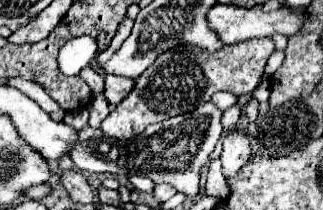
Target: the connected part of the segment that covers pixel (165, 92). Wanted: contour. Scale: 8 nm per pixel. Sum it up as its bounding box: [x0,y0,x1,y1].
[100,37,274,141]

